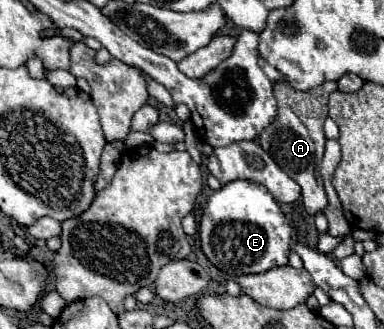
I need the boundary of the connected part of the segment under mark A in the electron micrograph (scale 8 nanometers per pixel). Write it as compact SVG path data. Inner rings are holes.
M285 79L273 83L273 93L277 99L277 117L267 129L261 133L261 147L273 157L273 161L299 183L303 191L303 205L309 215L323 213L327 209L327 195L323 189L323 183L319 179L319 165L323 157L325 147L325 135L323 135L323 121L327 119L327 99L337 89L337 83L329 83L329 89L315 87L305 93L293 89Z

